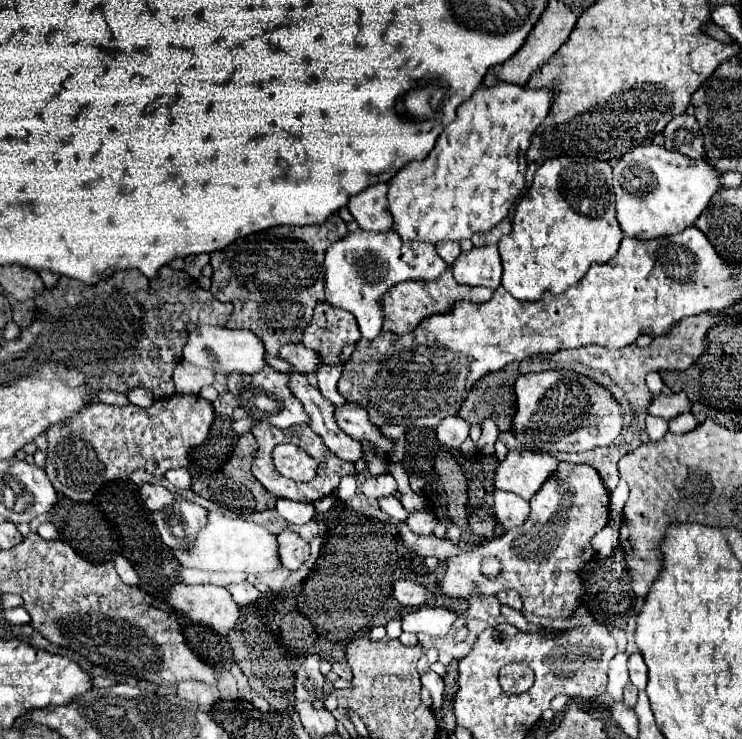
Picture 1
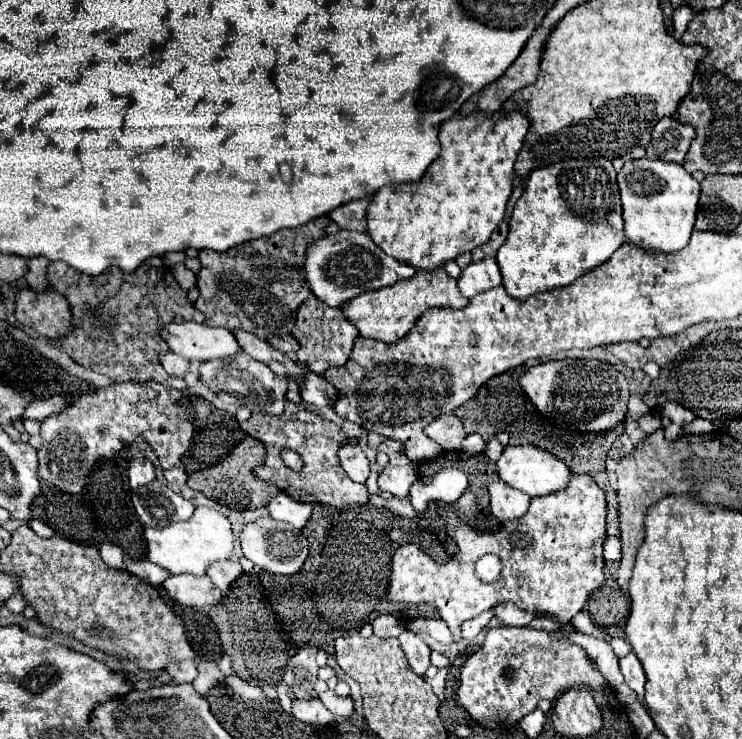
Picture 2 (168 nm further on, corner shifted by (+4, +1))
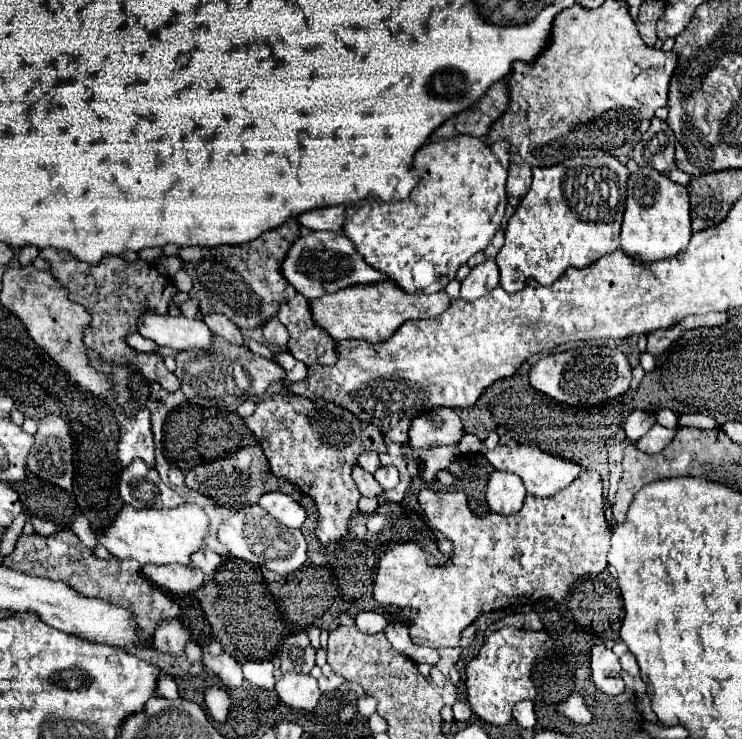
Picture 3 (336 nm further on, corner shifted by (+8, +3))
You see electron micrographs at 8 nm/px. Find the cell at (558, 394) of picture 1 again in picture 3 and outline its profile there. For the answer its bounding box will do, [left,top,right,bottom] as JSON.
[529,346,631,406]

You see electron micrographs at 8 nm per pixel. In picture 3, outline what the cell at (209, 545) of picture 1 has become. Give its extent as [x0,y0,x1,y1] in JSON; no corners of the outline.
[97,504,209,564]

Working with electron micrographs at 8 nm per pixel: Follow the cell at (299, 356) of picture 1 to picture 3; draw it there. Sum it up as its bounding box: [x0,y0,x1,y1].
[263,318,289,348]

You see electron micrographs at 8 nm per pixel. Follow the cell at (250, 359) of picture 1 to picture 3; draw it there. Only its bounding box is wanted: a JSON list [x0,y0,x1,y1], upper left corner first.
[139,314,213,350]

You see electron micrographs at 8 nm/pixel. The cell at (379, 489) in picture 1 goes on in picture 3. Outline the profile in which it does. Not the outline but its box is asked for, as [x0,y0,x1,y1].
[373,466,399,490]

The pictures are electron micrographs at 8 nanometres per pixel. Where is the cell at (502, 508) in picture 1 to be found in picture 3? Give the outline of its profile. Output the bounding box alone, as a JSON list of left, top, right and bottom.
[487,470,525,514]

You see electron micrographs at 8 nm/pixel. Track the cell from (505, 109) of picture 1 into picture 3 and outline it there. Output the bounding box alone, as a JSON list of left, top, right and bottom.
[345,134,509,294]

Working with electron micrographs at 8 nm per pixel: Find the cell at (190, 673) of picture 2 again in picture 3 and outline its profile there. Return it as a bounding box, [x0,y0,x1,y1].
[155,622,189,658]

